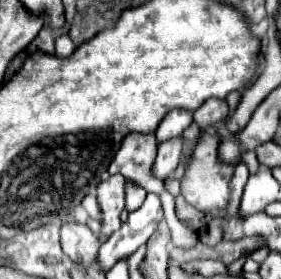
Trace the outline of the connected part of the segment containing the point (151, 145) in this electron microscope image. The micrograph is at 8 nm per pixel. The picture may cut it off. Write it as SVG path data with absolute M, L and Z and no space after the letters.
M131 133L123 139L121 149L117 151L115 159L109 165L109 173L121 173L125 179L135 181L149 193L159 195L165 211L165 221L173 223L179 221L175 215L175 197L169 195L169 191L163 187L161 179L155 179L151 175L153 157L157 155L157 139L155 135L143 135L143 133Z

